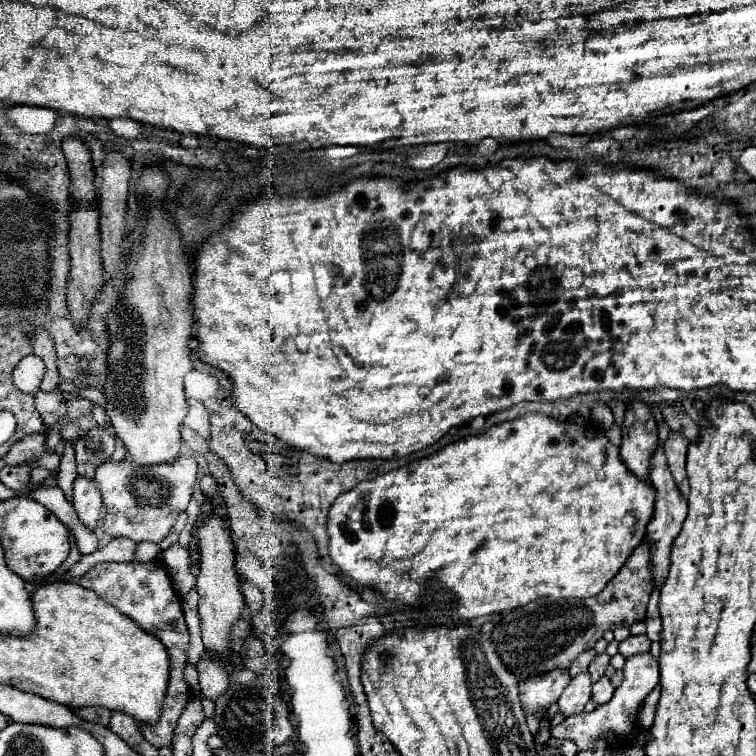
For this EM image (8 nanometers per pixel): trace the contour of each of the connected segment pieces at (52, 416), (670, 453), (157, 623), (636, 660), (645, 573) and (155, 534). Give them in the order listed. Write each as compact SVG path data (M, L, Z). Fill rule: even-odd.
M57 390L53 392L37 392L35 394L35 408L41 414L41 420L45 426L55 426L57 418L67 416L67 406L59 398Z
M671 434L663 442L669 470L671 470L671 474L675 478L675 484L677 484L677 488L679 488L679 492L681 492L683 498L689 496L689 482L687 482L687 472L685 472L687 446L689 446L689 440L687 438L681 438L681 434Z
M101 562L101 564L95 564L87 574L83 574L79 584L95 590L101 598L105 598L109 604L119 608L123 614L135 620L143 630L147 630L149 634L153 634L165 644L171 660L171 678L169 678L169 688L163 702L161 718L153 726L141 726L141 732L145 734L145 740L155 748L171 746L173 730L183 712L183 708L179 708L179 694L187 692L185 682L181 680L183 680L183 670L187 666L185 650L189 646L191 636L183 618L181 600L171 586L165 566L161 562Z
M637 654L627 660L623 672L625 672L625 680L619 688L615 688L615 694L609 702L599 704L593 712L581 712L573 718L563 720L555 728L551 728L551 736L569 738L577 744L579 750L587 750L597 740L605 740L607 744L613 744L617 738L629 740L637 728L637 712L639 712L643 700L659 682L659 664L651 658L651 654Z
M645 538L627 558L623 568L615 574L615 578L597 596L563 598L545 604L533 602L503 614L491 632L491 640L507 670L517 678L541 676L557 668L567 670L581 652L589 650L589 642L593 648L607 630L617 630L621 626L629 628L635 622L643 622L649 602L649 590L653 590L649 556L649 542Z
M191 456L179 458L165 466L133 466L127 460L105 462L95 470L93 482L105 504L103 530L111 538L131 538L139 542L159 544L173 530L175 518L187 508L197 480L197 462Z

